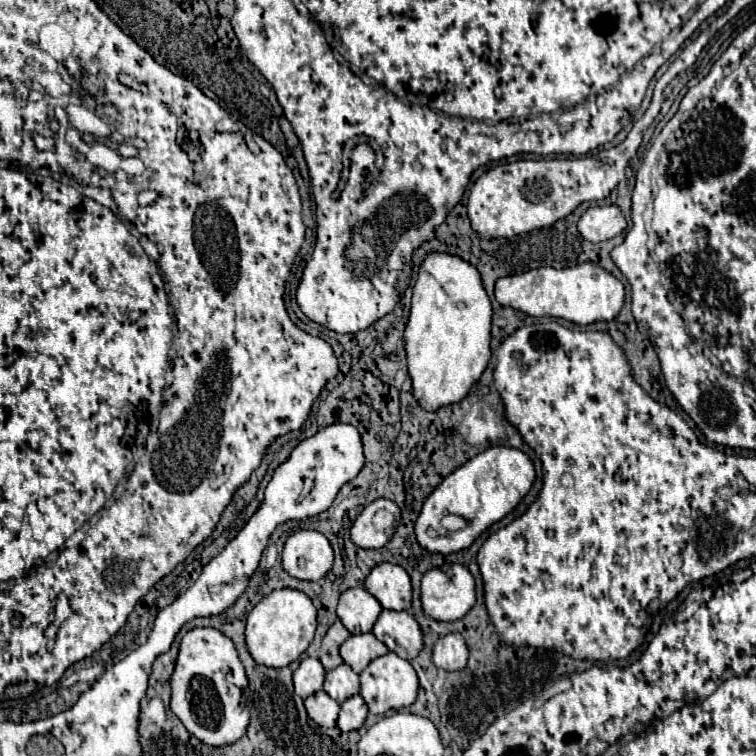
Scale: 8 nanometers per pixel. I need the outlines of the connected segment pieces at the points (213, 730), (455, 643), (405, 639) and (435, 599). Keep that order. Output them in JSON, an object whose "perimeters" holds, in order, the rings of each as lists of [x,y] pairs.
{"perimeters":[[[[193,628],[183,636],[171,676],[171,712],[191,734],[209,746],[239,740],[249,724],[249,712],[241,706],[243,688],[247,688],[247,676],[227,636],[215,628]]],[[[447,634],[435,642],[433,664],[441,670],[453,672],[461,670],[467,664],[467,646],[461,634]]],[[[383,610],[373,626],[373,634],[391,652],[405,660],[413,660],[423,648],[421,628],[415,618],[405,610]]],[[[445,564],[425,572],[421,580],[421,604],[425,616],[453,622],[475,604],[475,580],[461,564]]]]}

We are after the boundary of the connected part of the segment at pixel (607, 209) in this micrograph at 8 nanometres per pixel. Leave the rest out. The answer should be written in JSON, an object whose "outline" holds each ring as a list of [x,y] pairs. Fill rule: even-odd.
{"outline":[[[617,204],[609,206],[591,206],[579,218],[579,234],[589,242],[603,242],[621,234],[627,226],[627,220]]]}

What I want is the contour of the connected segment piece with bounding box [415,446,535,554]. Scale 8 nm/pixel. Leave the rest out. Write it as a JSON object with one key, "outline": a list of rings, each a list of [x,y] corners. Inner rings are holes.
{"outline":[[[493,446],[483,454],[477,454],[473,460],[451,472],[425,500],[419,518],[415,522],[415,536],[421,548],[439,554],[459,552],[469,548],[471,542],[485,532],[493,522],[507,516],[519,500],[529,492],[535,480],[535,468],[527,454],[509,446]],[[445,512],[463,512],[463,518],[469,520],[465,530],[445,532],[439,526],[439,518]]]}

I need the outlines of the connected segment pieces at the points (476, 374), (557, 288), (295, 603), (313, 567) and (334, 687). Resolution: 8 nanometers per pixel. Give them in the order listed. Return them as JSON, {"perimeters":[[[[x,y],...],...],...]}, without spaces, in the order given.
{"perimeters":[[[[431,252],[425,256],[413,286],[411,314],[405,328],[405,348],[409,374],[413,380],[413,394],[423,408],[437,410],[445,404],[459,402],[481,378],[491,358],[491,314],[491,300],[483,288],[481,274],[471,262],[449,252]]],[[[583,262],[561,270],[541,266],[535,270],[527,270],[523,274],[499,278],[495,282],[495,298],[499,304],[511,306],[529,316],[553,316],[587,326],[601,320],[609,322],[619,314],[625,302],[625,286],[597,262]]],[[[291,588],[273,590],[251,610],[247,618],[245,628],[247,650],[257,664],[281,668],[297,660],[307,650],[309,642],[313,640],[315,628],[317,628],[317,610],[313,608],[309,596]]],[[[297,530],[283,548],[283,570],[299,580],[319,580],[333,564],[329,540],[317,530]]],[[[341,664],[325,674],[323,690],[341,704],[359,692],[359,676],[347,664]]]]}

